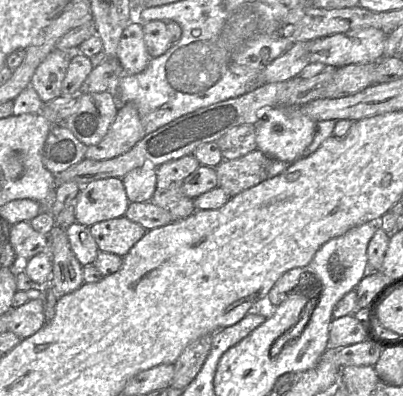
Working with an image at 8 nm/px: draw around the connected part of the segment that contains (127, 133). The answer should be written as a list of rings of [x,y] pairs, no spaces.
[[[119,104],[119,110],[109,131],[96,145],[86,147],[85,158],[107,160],[129,151],[145,136],[136,106]]]

